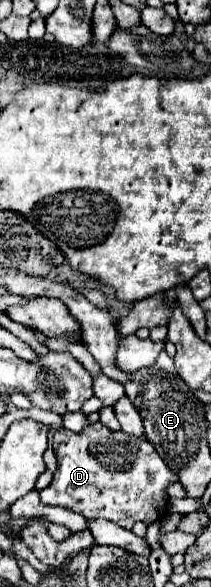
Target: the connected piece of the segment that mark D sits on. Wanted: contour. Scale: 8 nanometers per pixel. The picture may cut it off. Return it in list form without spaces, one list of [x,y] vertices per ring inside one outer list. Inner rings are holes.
[[[101,422],[87,426],[87,430],[81,432],[71,432],[65,428],[59,428],[53,434],[53,450],[57,454],[57,470],[53,474],[53,480],[47,488],[43,488],[41,500],[45,504],[53,506],[63,506],[73,512],[79,512],[87,518],[107,518],[115,524],[119,524],[125,530],[131,530],[135,522],[153,522],[157,518],[163,518],[167,512],[167,486],[175,482],[175,472],[163,462],[163,458],[155,452],[151,442],[147,438],[137,440],[137,450],[115,450],[113,440],[111,440],[111,430],[107,430]]]

